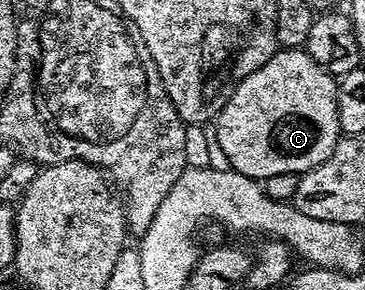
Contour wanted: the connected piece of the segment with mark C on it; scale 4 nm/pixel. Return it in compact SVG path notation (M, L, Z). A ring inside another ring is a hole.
M302 48L298 50L277 49L270 61L262 64L258 72L250 72L237 86L233 86L224 107L216 115L218 142L222 146L231 169L247 178L263 180L278 176L278 172L305 174L310 168L318 168L341 140L338 124L337 79L333 78Z

